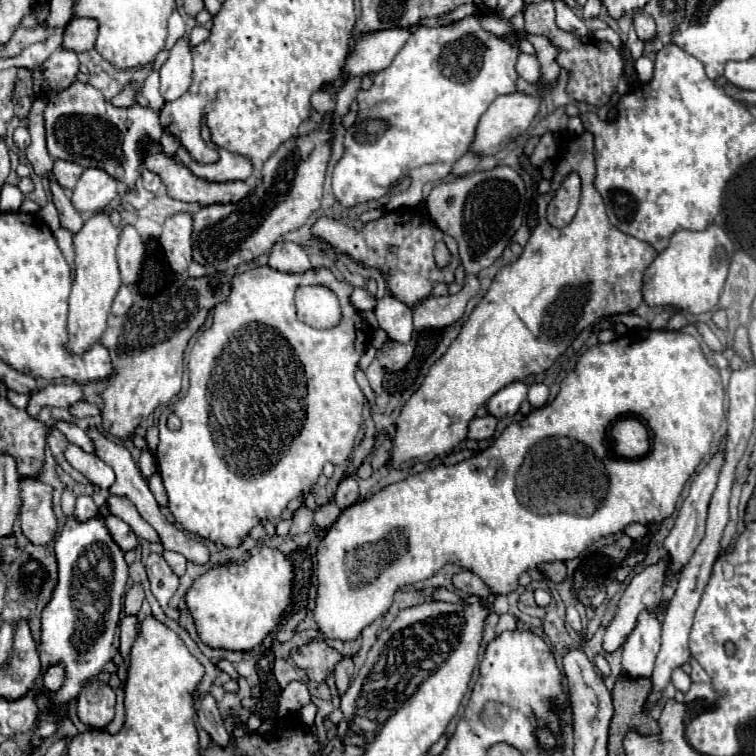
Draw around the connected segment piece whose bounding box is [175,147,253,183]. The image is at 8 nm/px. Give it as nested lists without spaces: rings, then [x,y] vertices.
[[[179,147],[175,153],[175,161],[179,161],[181,165],[185,165],[193,175],[211,181],[211,183],[227,183],[227,181],[245,181],[251,173],[253,167],[251,163],[235,153],[223,151],[221,159],[213,165],[199,165],[185,147]]]

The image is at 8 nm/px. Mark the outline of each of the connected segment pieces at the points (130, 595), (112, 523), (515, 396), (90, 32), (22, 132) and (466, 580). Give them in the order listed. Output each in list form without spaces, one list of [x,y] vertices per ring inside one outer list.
[[[133,585],[125,595],[125,615],[137,615],[143,603],[143,589],[141,585]]]
[[[109,515],[105,519],[105,525],[109,529],[109,533],[113,535],[115,543],[121,547],[121,551],[127,551],[127,549],[135,549],[137,547],[137,535],[133,533],[133,529],[119,517],[115,515]]]
[[[515,381],[507,387],[503,387],[499,393],[495,393],[489,403],[487,409],[491,415],[495,415],[497,419],[505,419],[505,417],[513,417],[521,403],[527,399],[527,385],[521,381]]]
[[[73,19],[63,35],[63,49],[69,49],[73,53],[85,53],[95,47],[95,33],[97,25],[91,19]]]
[[[21,125],[21,127],[17,127],[15,129],[15,133],[13,133],[13,141],[15,141],[15,145],[23,151],[29,143],[31,143],[31,135],[29,135],[29,129],[25,127],[25,125]]]
[[[463,571],[463,573],[455,575],[453,583],[465,595],[475,595],[475,597],[481,597],[481,599],[487,599],[491,595],[491,589],[471,571]]]

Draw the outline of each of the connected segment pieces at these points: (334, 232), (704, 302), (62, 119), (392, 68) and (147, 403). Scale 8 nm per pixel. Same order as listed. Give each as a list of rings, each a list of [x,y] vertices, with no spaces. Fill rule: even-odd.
[[[411,207],[387,211],[383,217],[365,223],[361,229],[353,229],[347,223],[343,223],[341,219],[319,217],[313,223],[311,233],[315,237],[319,237],[321,241],[325,241],[333,251],[351,257],[353,261],[361,263],[363,267],[377,269],[383,275],[387,275],[389,293],[393,297],[397,297],[399,301],[403,301],[407,307],[415,307],[415,305],[423,303],[431,295],[435,283],[439,283],[439,281],[453,283],[455,269],[461,263],[459,253],[457,253],[457,241],[453,237],[445,235],[425,215],[415,213],[415,209],[411,209]],[[437,241],[445,241],[453,255],[449,267],[443,271],[439,271],[433,261],[433,245]],[[433,273],[435,273],[435,279],[433,279]]]
[[[709,225],[705,231],[677,231],[671,237],[669,247],[663,249],[643,273],[643,301],[649,307],[673,305],[693,315],[713,311],[723,291],[731,257],[733,243],[717,225]]]
[[[75,81],[71,87],[59,91],[55,97],[51,97],[51,101],[47,103],[45,109],[45,133],[47,133],[47,151],[53,159],[65,159],[65,161],[73,161],[77,165],[81,165],[83,169],[87,167],[97,167],[107,171],[115,181],[123,181],[127,185],[127,189],[135,191],[135,181],[141,175],[141,165],[145,155],[141,153],[141,145],[149,139],[151,143],[157,143],[163,127],[159,123],[159,113],[149,109],[147,105],[133,105],[127,109],[119,109],[113,107],[99,89],[95,89],[89,83],[79,83]]]
[[[473,13],[461,21],[455,21],[451,25],[445,25],[445,27],[437,27],[437,29],[429,29],[429,27],[419,27],[411,39],[407,41],[407,45],[397,53],[397,57],[393,59],[393,63],[375,73],[373,75],[373,85],[369,91],[363,91],[359,89],[357,93],[357,103],[359,103],[359,117],[355,121],[353,127],[347,129],[345,133],[345,155],[343,159],[335,165],[335,171],[333,171],[333,193],[337,197],[337,201],[341,201],[345,207],[353,207],[357,203],[365,203],[365,201],[371,201],[371,199],[379,199],[383,197],[391,187],[395,187],[399,181],[403,181],[403,177],[423,177],[425,181],[437,181],[437,179],[443,179],[449,175],[453,163],[457,159],[461,159],[469,149],[471,149],[471,141],[475,137],[475,129],[477,129],[477,123],[481,119],[481,115],[487,111],[487,107],[499,97],[499,95],[507,95],[507,93],[515,93],[517,91],[517,71],[515,71],[515,65],[517,65],[517,59],[519,59],[519,45],[517,43],[509,43],[489,31],[485,31],[481,27],[481,15],[479,13]]]
[[[213,273],[203,277],[179,277],[175,283],[155,299],[139,299],[133,303],[127,315],[109,315],[107,329],[101,337],[111,349],[111,361],[115,375],[107,381],[109,387],[103,391],[103,431],[117,437],[135,433],[135,427],[181,391],[183,377],[183,351],[189,339],[205,323],[207,313],[223,303],[231,293],[229,277],[225,273]]]

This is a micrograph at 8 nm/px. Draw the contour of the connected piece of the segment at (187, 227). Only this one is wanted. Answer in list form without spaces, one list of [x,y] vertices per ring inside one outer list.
[[[177,213],[165,221],[161,245],[165,249],[165,257],[171,265],[171,271],[181,275],[187,271],[191,257],[191,227],[193,219],[189,213]]]

